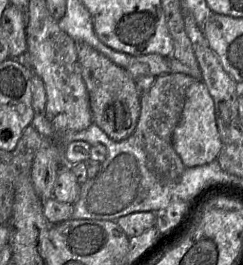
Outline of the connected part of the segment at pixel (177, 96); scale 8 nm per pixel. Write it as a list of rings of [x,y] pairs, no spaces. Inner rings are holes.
[[[164,74],[156,77],[151,88],[140,96],[140,115],[133,134],[140,140],[152,170],[163,185],[176,185],[186,169],[173,148],[172,135],[182,116],[187,88],[195,81],[186,74]]]

